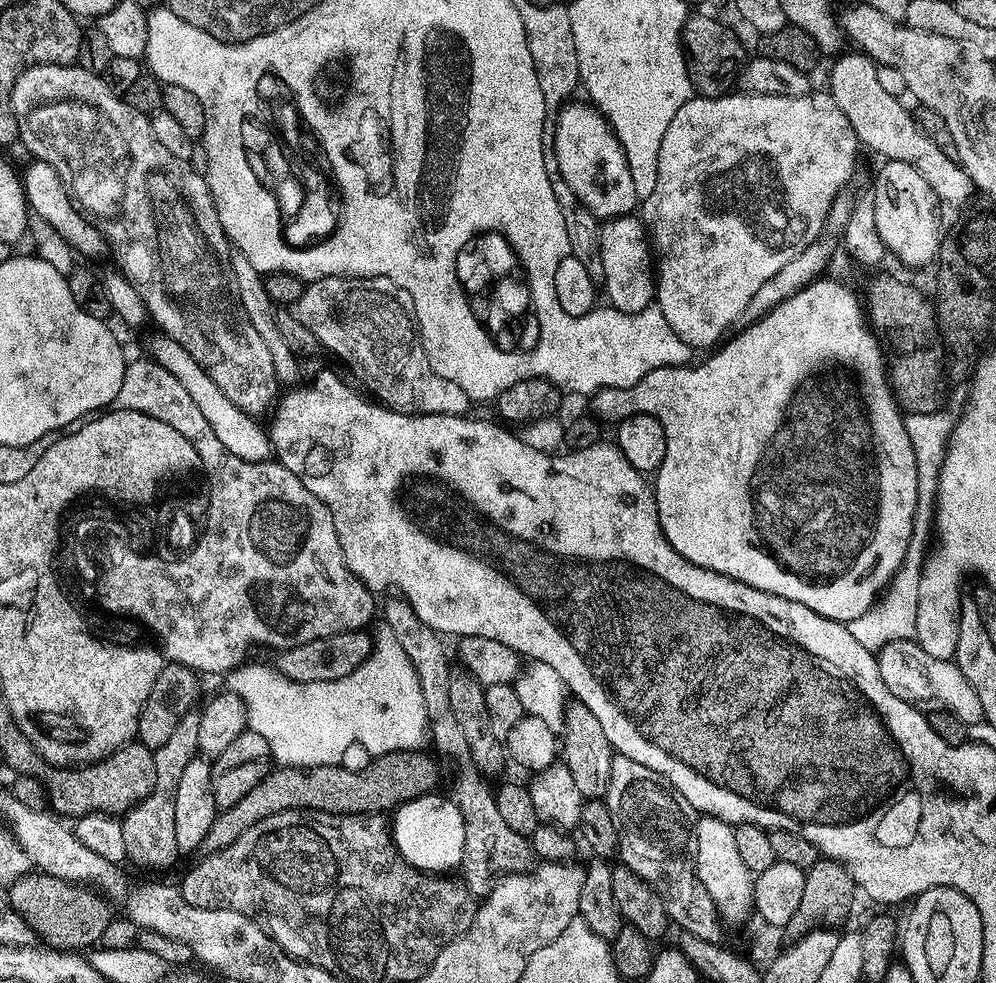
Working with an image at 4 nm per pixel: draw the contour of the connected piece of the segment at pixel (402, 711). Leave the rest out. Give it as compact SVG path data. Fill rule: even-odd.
M387 630L381 632L380 637L378 635L375 637L373 650L366 658L366 662L362 662L362 666L358 666L358 670L354 670L346 678L335 680L334 682L298 684L293 680L287 680L278 670L268 670L264 666L252 666L248 670L236 668L227 673L227 691L238 694L242 698L242 702L246 706L246 714L248 715L248 728L251 731L262 734L262 738L266 738L270 742L272 758L277 765L287 766L289 768L309 768L310 766L339 764L343 752L346 751L346 746L354 746L355 744L364 746L368 753L375 758L387 752L401 752L402 750L410 750L411 748L419 749L423 745L420 744L423 740L425 743L426 737L428 736L428 719L426 718L426 705L422 703L422 689L418 686L418 674L414 674L414 666L410 662L410 658L406 658L406 650L402 650L402 646L398 646L398 638L394 638L394 634Z

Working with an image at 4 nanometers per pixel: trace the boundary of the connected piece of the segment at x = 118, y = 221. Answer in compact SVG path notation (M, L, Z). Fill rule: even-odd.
M35 64L32 68L25 68L24 73L14 82L12 93L8 99L12 105L12 113L16 116L16 127L18 129L18 140L22 148L28 152L33 152L36 160L48 163L57 171L58 178L64 184L65 190L68 192L77 205L94 221L96 228L100 230L103 239L116 251L116 256L120 259L123 275L136 285L136 292L144 299L144 305L148 308L148 314L151 323L156 323L161 333L170 339L178 342L178 345L190 354L190 358L196 363L200 363L206 374L217 383L219 390L226 394L226 398L230 400L236 407L240 407L244 412L249 414L259 414L264 412L273 405L277 399L278 381L274 374L274 358L270 358L270 350L266 350L266 342L262 342L262 338L258 334L258 330L254 330L254 326L250 326L250 318L246 318L246 310L242 310L242 302L238 298L238 290L232 282L232 269L230 267L230 241L224 232L222 222L218 218L218 210L214 198L208 189L208 181L203 175L200 176L191 167L191 163L174 158L174 154L170 154L170 150L166 150L166 146L162 146L162 142L158 142L158 138L154 138L154 130L152 129L152 121L149 117L144 116L138 110L134 110L129 104L123 100L111 84L103 75L88 72L79 66L70 64ZM62 92L68 92L68 96L80 96L82 100L94 102L100 108L104 108L110 116L110 126L108 126L108 138L56 138L56 140L30 140L26 136L28 132L28 120L42 108L36 108L36 104L42 100L52 100L62 96Z

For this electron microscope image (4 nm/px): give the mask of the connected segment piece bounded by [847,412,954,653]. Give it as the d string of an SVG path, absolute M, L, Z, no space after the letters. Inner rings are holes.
M909 412L904 417L906 432L910 434L910 444L914 446L914 460L918 466L918 502L916 503L917 519L914 530L910 536L910 546L904 555L902 566L896 571L896 577L886 590L886 595L869 611L854 620L847 621L850 635L859 644L866 646L866 650L879 653L881 648L890 642L911 640L916 635L916 619L918 618L918 594L920 593L920 577L924 575L926 553L928 548L928 535L932 528L924 521L924 515L929 515L930 506L935 505L938 495L938 481L940 468L945 462L946 453L950 445L950 433L954 424L947 420L944 414L918 414ZM885 599L885 600L884 600ZM884 600L884 601L883 601Z

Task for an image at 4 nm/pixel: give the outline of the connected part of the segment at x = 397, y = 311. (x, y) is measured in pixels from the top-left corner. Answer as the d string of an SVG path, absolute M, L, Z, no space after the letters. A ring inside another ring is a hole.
M347 276L313 280L290 311L314 334L317 345L333 352L379 403L413 416L465 415L470 407L466 390L446 382L430 366L409 309L372 284L364 278Z

